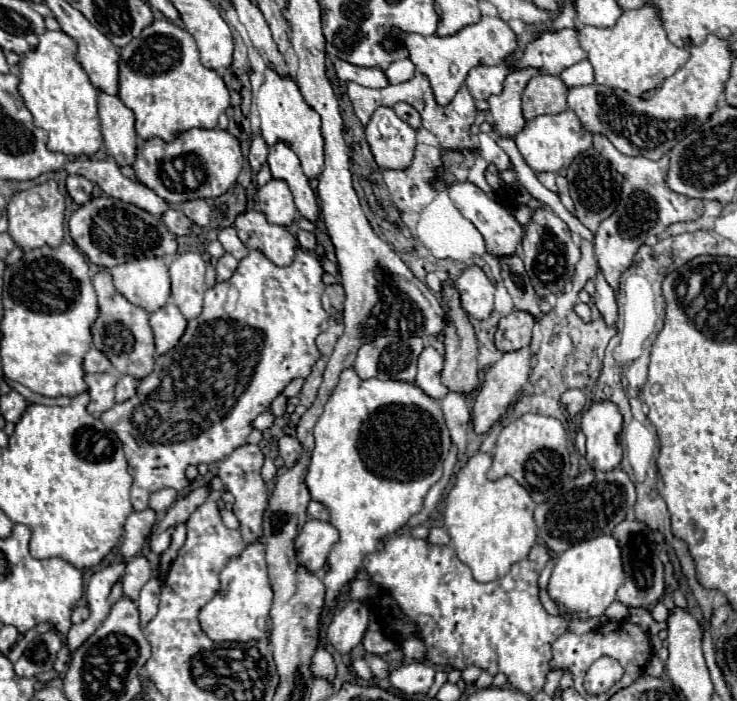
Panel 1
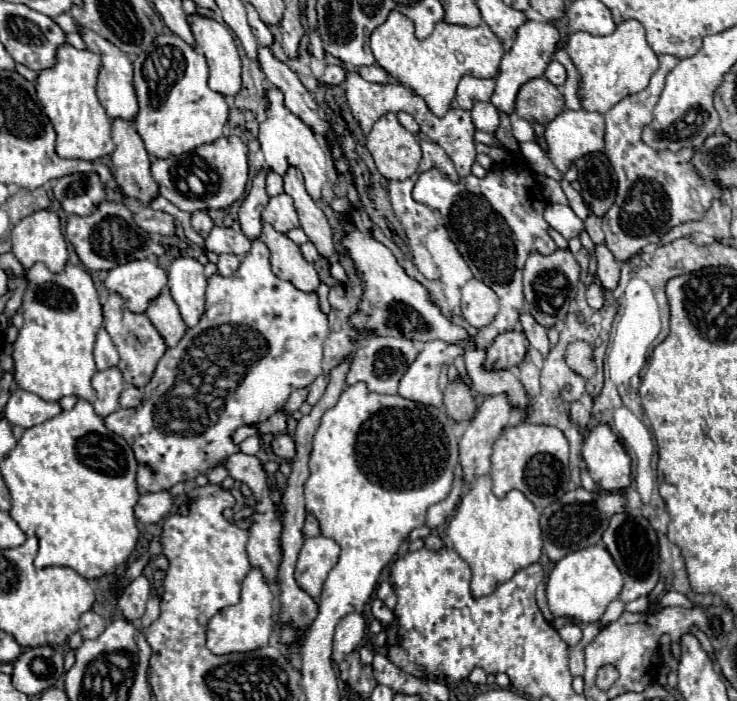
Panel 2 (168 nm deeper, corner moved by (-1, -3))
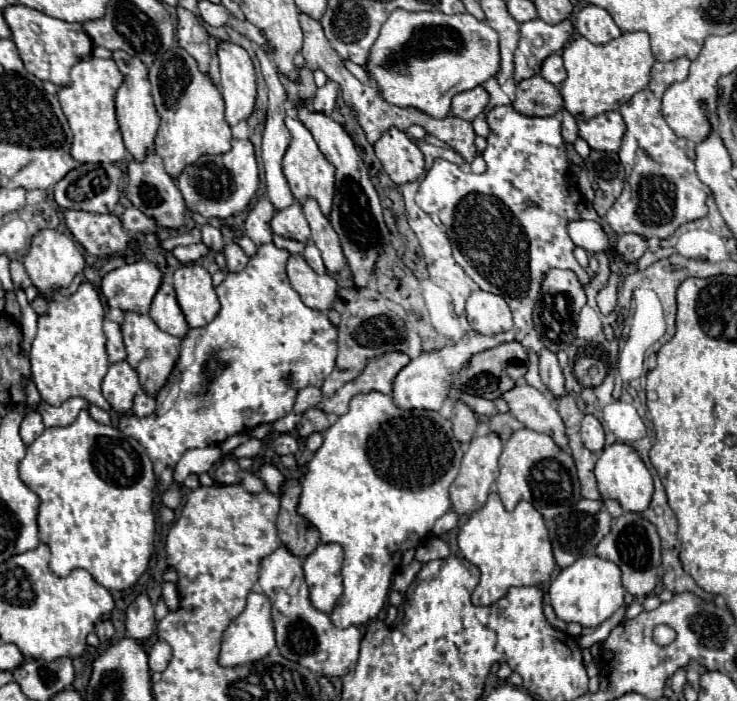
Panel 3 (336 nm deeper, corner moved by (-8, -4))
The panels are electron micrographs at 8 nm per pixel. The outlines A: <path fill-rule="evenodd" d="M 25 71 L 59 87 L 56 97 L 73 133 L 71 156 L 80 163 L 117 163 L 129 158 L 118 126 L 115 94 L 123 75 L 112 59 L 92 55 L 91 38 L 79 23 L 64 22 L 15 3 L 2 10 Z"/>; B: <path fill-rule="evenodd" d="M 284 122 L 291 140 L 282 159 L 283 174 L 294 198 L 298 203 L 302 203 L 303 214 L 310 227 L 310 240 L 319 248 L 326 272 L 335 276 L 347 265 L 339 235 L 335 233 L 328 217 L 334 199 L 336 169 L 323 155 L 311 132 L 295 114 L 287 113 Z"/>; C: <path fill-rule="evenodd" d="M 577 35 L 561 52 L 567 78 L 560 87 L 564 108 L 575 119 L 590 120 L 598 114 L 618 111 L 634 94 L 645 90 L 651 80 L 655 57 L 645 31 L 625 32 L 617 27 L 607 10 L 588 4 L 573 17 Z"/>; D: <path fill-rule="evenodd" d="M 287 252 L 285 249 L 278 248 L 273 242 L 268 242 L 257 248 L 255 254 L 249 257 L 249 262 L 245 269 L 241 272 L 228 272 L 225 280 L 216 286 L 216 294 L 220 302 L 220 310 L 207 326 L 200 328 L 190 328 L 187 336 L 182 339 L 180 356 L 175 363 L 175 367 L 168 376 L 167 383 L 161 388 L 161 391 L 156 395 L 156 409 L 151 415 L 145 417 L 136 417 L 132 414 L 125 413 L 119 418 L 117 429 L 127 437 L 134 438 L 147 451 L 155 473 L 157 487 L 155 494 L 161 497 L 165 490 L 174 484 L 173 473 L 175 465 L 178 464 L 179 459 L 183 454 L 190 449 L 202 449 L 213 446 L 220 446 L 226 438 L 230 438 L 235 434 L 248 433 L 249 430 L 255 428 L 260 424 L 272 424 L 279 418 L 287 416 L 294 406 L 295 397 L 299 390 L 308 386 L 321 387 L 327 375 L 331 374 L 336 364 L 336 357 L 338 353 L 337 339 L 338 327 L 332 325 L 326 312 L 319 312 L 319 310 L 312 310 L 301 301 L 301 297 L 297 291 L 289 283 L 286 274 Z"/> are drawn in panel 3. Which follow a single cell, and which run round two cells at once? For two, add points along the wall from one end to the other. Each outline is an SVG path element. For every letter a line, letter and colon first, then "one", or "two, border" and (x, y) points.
A: two, border (91, 55), (88, 54), (79, 59), (70, 68), (69, 83), (59, 87)
B: two, border (301, 202), (306, 197), (312, 197), (327, 216)
C: two, border (622, 33), (604, 43), (593, 43), (586, 37), (577, 34)
D: one

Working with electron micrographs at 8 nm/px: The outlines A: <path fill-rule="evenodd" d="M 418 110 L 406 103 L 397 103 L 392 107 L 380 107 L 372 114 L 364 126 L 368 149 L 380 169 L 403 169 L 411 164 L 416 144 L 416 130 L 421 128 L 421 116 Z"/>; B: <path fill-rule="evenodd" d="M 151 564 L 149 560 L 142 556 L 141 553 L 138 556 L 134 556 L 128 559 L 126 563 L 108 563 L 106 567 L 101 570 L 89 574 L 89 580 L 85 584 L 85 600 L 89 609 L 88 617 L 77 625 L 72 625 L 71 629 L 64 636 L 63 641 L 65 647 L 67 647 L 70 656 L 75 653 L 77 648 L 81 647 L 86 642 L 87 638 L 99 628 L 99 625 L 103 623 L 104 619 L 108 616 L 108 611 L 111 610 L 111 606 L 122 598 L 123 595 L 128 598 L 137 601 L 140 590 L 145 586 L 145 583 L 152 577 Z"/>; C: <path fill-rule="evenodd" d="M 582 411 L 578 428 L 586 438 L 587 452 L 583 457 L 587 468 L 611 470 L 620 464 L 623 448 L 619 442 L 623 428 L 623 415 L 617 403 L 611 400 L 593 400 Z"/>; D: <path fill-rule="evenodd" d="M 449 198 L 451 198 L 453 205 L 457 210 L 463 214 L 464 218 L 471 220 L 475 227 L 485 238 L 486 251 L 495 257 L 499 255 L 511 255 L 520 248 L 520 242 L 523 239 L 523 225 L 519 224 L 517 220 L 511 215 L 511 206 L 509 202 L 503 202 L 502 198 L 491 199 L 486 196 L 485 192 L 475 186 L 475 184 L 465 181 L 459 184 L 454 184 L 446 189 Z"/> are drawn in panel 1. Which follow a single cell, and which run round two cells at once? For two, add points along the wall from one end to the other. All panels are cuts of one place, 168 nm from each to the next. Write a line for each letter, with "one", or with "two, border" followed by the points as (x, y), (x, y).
A: two, border (392, 107), (392, 110), (415, 131)
B: two, border (126, 563), (121, 577), (123, 594)
C: one
D: one

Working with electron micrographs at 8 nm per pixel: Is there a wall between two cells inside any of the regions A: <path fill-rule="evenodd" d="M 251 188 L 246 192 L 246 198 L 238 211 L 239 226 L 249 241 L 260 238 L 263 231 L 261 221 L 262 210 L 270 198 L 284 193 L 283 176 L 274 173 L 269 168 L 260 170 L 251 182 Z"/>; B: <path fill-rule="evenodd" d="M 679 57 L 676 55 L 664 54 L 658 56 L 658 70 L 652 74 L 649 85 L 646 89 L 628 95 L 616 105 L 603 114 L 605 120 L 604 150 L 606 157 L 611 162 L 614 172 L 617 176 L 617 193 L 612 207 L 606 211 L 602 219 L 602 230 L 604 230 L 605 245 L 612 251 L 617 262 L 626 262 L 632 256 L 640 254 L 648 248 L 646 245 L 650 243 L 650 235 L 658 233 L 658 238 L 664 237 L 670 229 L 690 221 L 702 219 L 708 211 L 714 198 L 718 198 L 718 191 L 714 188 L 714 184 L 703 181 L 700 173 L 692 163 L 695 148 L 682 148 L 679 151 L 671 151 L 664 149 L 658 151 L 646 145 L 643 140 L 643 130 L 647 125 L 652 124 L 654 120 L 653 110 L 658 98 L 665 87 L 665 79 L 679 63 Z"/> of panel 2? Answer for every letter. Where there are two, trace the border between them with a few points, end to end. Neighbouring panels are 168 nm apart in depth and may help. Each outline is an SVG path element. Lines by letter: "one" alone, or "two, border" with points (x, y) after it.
A: two, border (271, 170), (264, 178), (264, 188), (270, 197)
B: one

